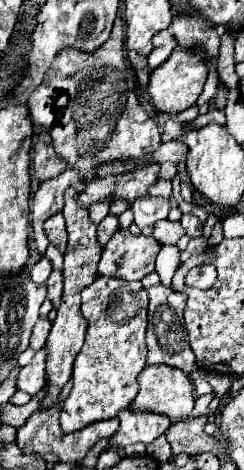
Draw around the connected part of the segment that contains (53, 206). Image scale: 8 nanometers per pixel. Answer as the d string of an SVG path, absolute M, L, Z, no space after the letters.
M65 169L61 177L43 181L39 189L33 193L33 209L31 209L31 229L33 229L33 239L37 245L37 251L43 255L49 241L43 233L43 221L55 213L62 211L64 207L65 189L75 187L77 191L83 189L81 185L81 175L75 169Z

